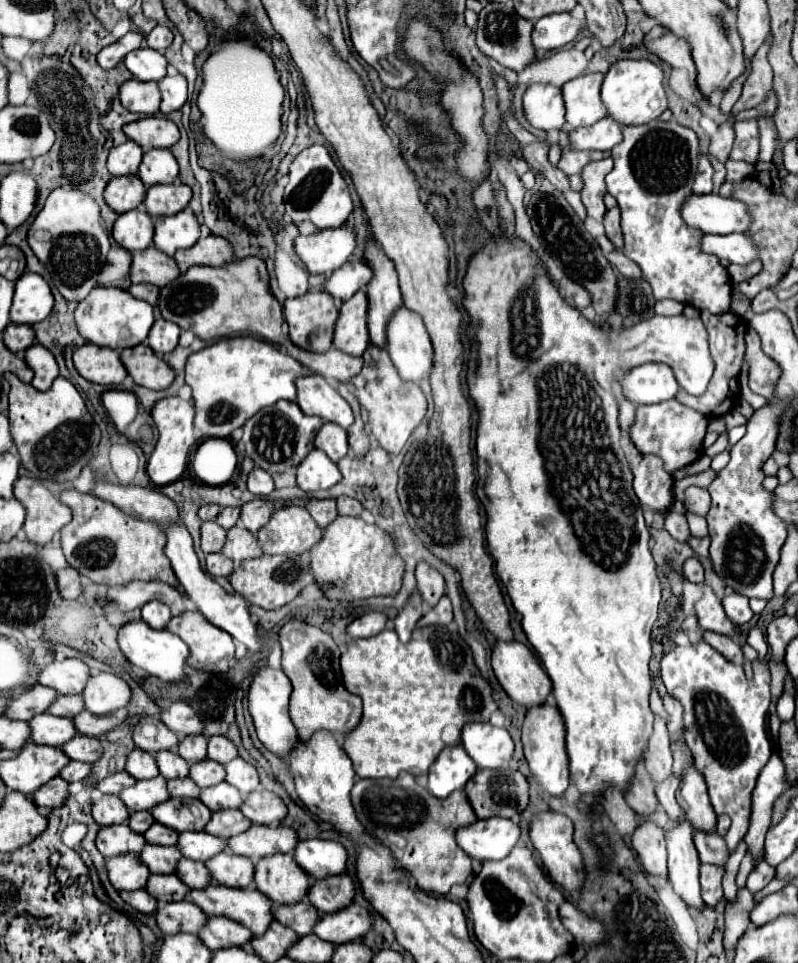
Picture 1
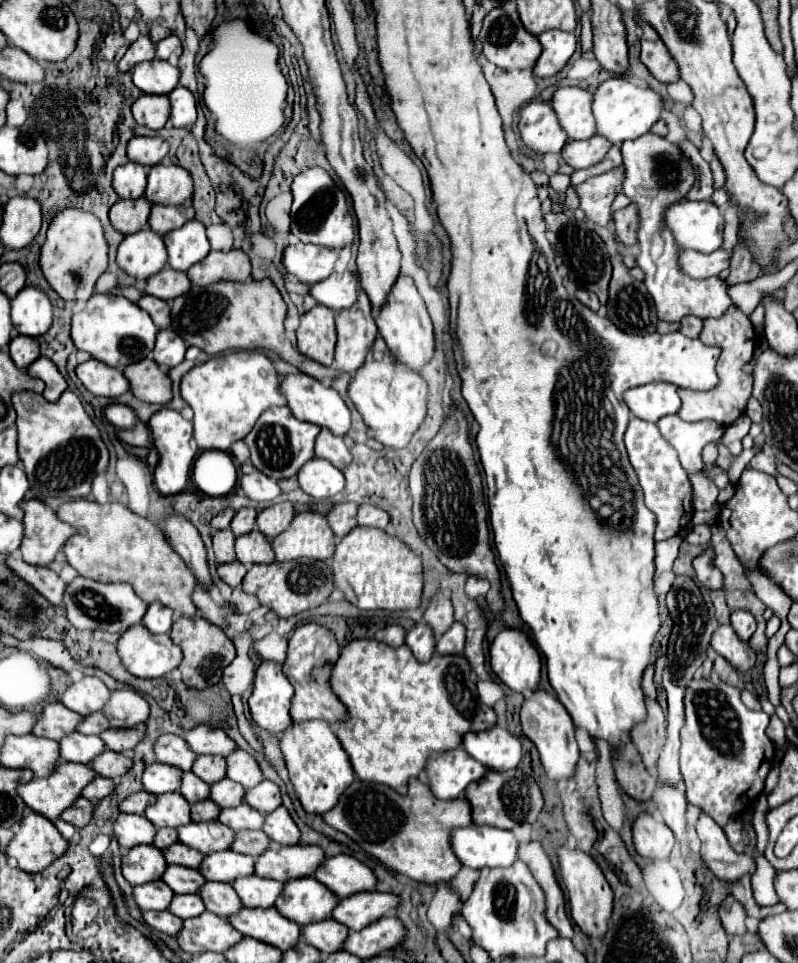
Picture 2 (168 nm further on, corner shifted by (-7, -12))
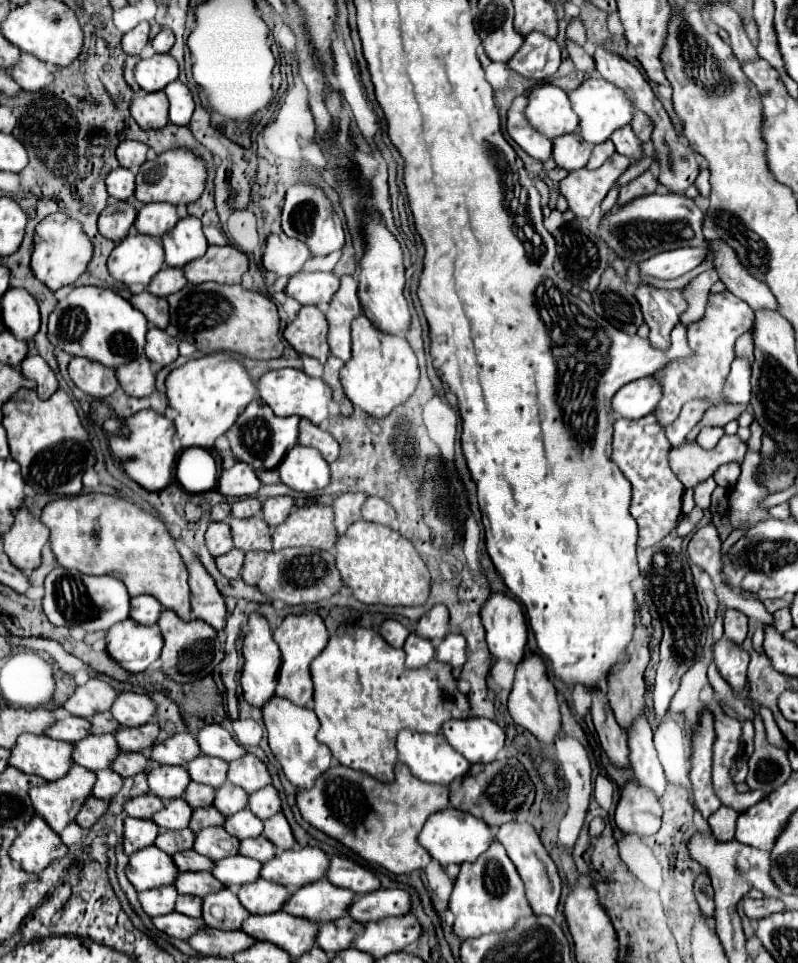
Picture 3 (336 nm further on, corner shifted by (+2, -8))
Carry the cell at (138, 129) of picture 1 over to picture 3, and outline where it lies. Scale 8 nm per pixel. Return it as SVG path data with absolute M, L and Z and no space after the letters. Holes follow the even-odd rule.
M122 141L116 147L116 157L120 165L132 171L136 171L146 161L146 153L148 153L148 145L140 141Z

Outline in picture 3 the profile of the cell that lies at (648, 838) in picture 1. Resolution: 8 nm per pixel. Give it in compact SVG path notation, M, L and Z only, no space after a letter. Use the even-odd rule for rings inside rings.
M628 783L618 801L614 819L624 835L636 833L640 837L650 837L660 829L662 807L652 791L644 791L638 783Z

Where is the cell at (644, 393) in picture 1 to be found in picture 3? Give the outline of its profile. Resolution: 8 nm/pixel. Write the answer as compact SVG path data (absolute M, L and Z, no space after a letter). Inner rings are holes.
M654 377L626 383L612 399L612 407L620 417L640 419L656 409L662 399L662 385Z

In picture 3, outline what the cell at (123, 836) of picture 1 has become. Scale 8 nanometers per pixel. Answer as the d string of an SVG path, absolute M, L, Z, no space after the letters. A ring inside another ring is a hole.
M154 845L136 851L136 855L132 855L126 865L126 877L136 887L136 891L172 885L176 873L178 871L172 863L172 857Z

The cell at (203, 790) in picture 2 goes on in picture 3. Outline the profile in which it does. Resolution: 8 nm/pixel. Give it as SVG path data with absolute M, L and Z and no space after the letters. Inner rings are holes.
M190 783L184 791L184 799L186 803L196 809L196 807L206 807L206 805L212 805L212 795L214 795L214 789L208 787L208 785L200 785L200 783Z

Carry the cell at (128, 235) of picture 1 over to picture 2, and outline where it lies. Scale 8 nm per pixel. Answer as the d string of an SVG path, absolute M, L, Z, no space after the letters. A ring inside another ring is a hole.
M149 227L127 235L117 251L117 265L133 279L149 279L167 263L167 251L161 235Z

